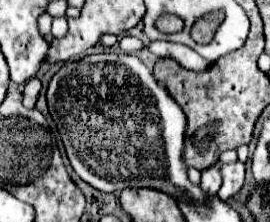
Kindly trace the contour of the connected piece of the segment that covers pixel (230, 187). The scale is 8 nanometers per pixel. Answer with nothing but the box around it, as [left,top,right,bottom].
[218,161,246,199]

